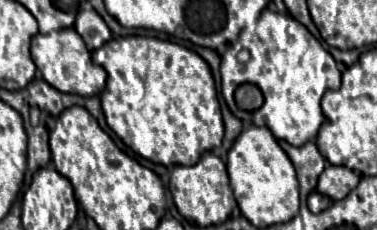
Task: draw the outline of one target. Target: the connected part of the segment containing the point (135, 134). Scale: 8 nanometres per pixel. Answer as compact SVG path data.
M128 36L112 39L104 44L92 54L92 60L108 74L101 100L106 124L110 124L114 134L138 156L164 166L192 166L204 152L210 152L222 144L224 122L214 78L208 64L196 52L158 38Z

